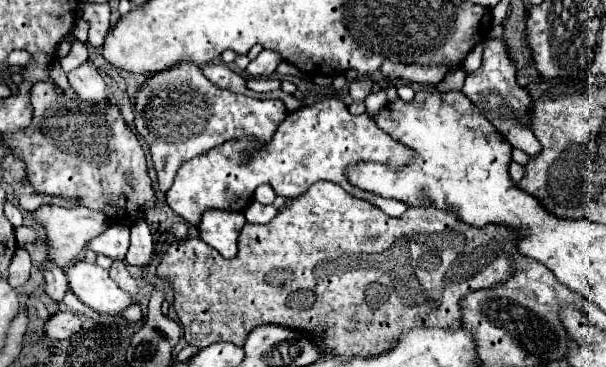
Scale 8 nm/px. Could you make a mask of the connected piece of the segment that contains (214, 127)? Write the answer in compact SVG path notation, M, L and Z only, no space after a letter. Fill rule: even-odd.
M182 62L144 82L136 94L134 114L136 128L150 148L158 186L162 192L168 192L178 164L186 158L208 152L226 140L254 138L260 144L268 144L280 122L286 118L286 108L280 100L256 100L222 90L214 86L196 64Z

